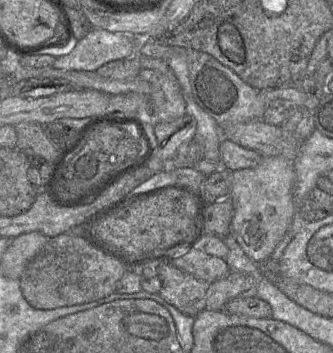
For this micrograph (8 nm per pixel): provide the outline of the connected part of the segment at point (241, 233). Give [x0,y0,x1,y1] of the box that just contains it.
[228,156,296,260]

